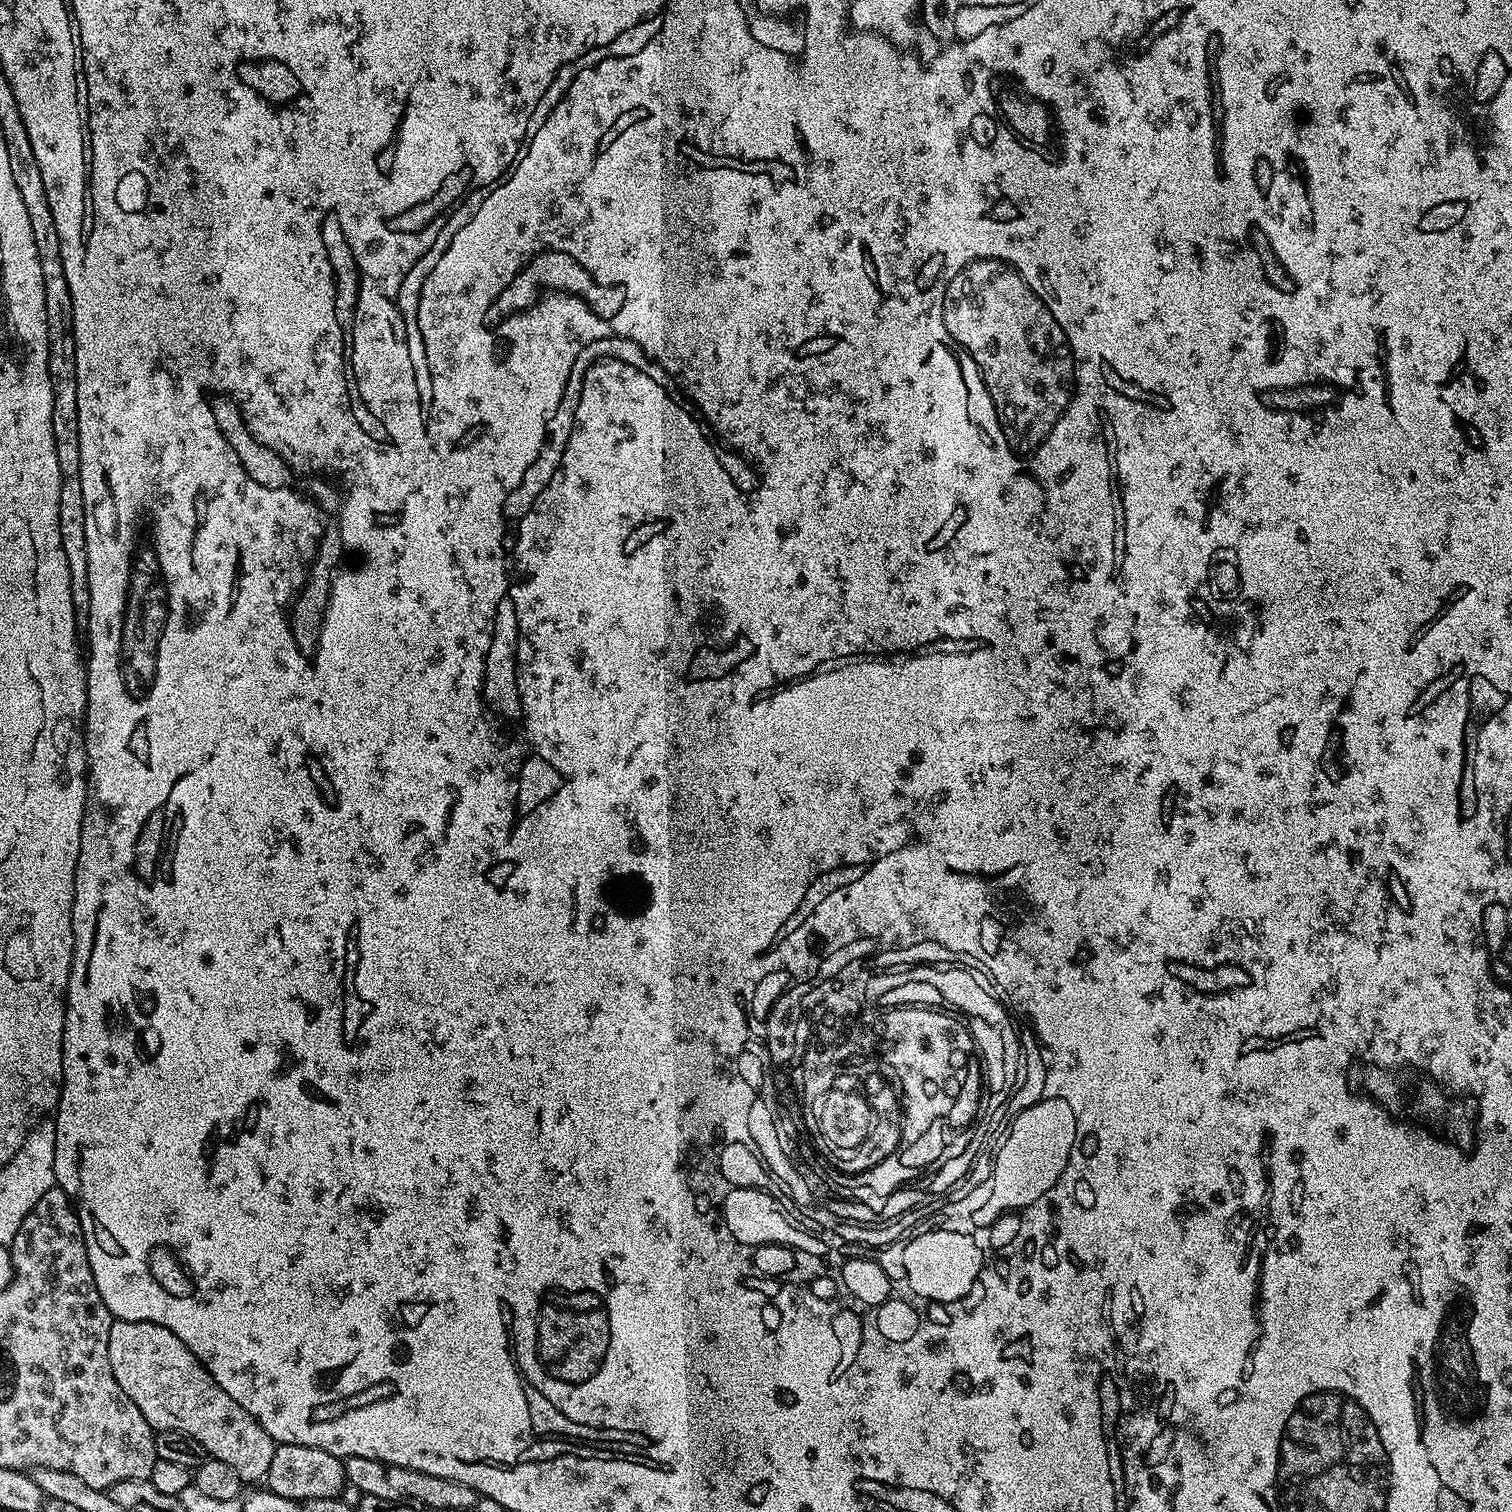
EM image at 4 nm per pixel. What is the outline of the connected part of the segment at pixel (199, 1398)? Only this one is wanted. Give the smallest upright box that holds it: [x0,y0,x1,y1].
[110,1319,277,1485]

